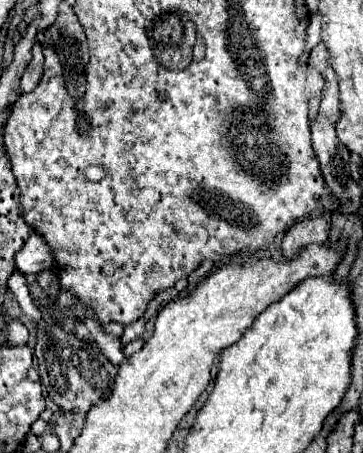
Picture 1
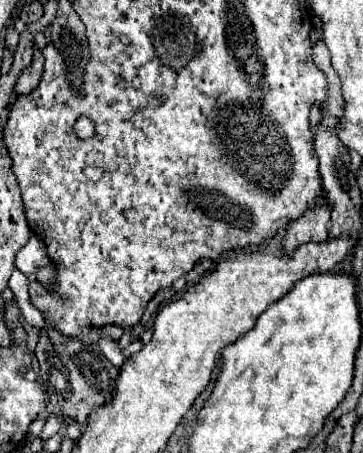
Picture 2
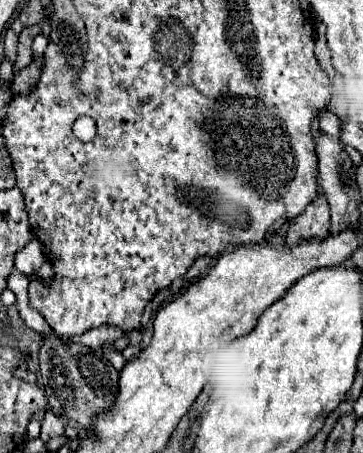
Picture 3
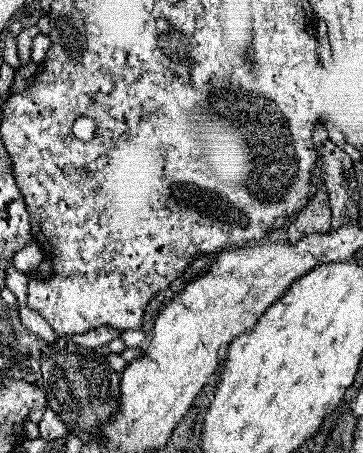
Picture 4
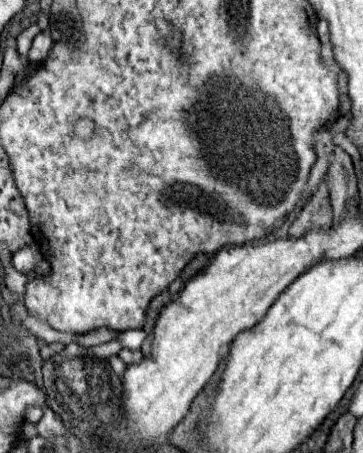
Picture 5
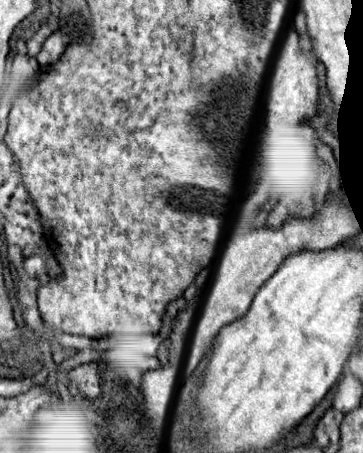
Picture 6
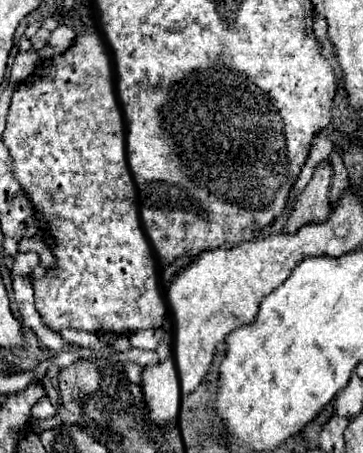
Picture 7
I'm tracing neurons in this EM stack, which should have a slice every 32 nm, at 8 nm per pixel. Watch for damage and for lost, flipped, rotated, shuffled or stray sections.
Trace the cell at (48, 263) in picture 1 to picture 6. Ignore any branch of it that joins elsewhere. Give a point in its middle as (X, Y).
(34, 266)

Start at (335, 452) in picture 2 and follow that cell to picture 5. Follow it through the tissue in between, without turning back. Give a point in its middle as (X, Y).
(340, 444)

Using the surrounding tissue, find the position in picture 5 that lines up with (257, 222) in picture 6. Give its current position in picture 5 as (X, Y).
(282, 230)

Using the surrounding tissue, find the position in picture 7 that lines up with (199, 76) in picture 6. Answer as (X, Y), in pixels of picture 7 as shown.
(171, 74)

